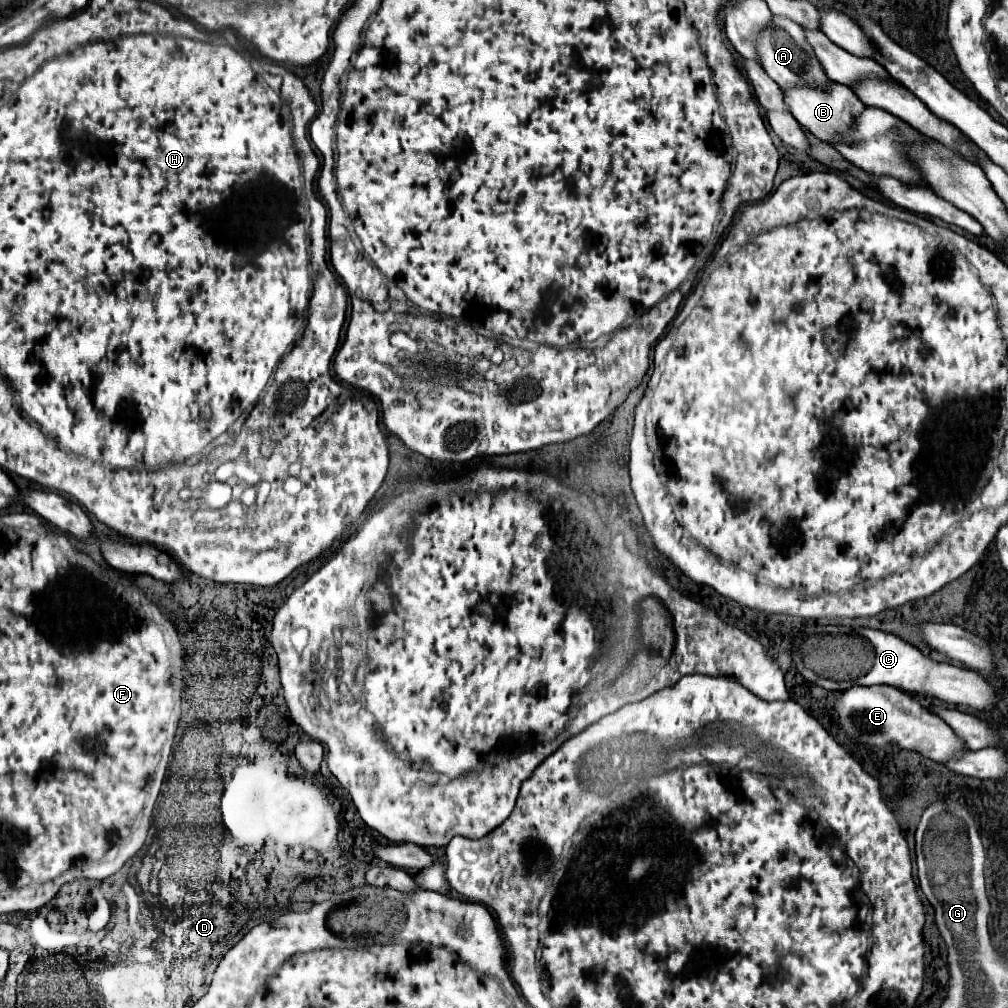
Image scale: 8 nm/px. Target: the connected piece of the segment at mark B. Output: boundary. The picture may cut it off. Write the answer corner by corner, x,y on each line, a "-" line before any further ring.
834,84
830,90
822,92
822,90
812,90
812,88
792,88
792,90
784,90
784,100
790,106
792,116
800,122
800,126
804,126
806,130
810,130
816,138
824,140
824,142
838,142
842,132
850,130
854,126
854,118
866,108
862,104
862,100
852,92
852,88
844,86
844,84

